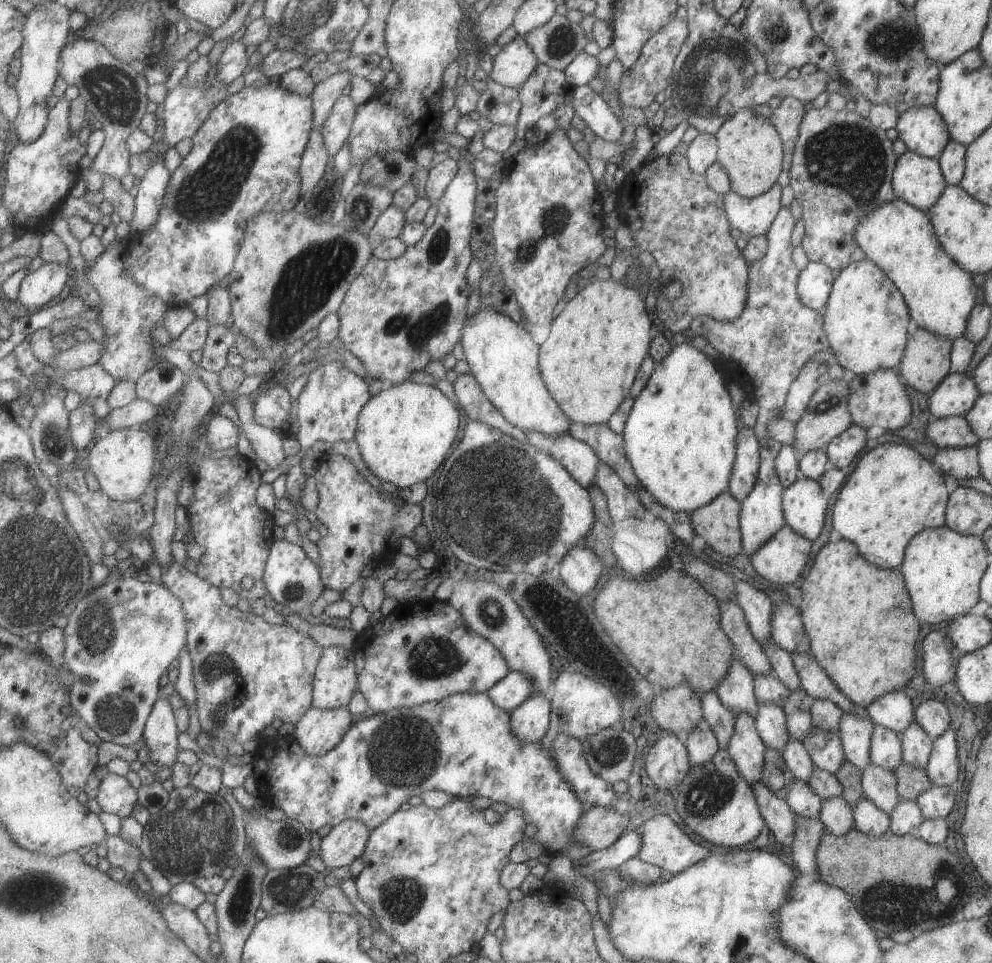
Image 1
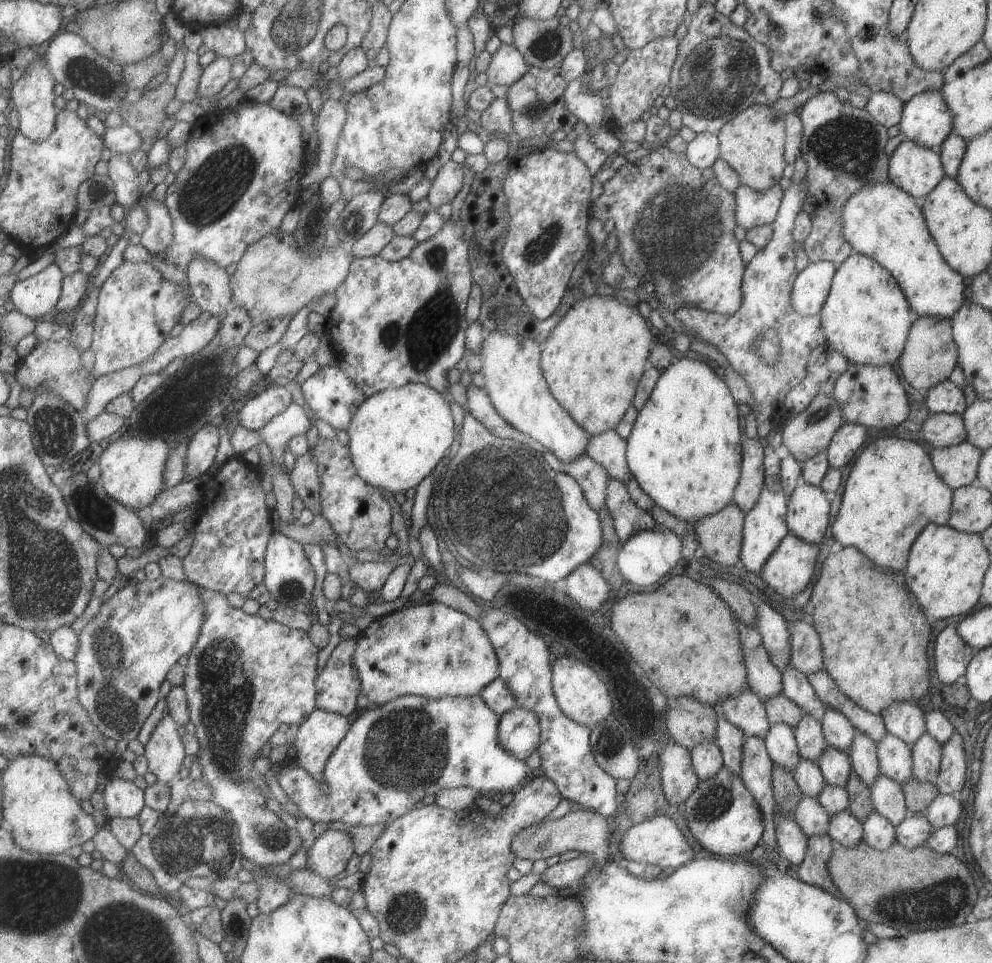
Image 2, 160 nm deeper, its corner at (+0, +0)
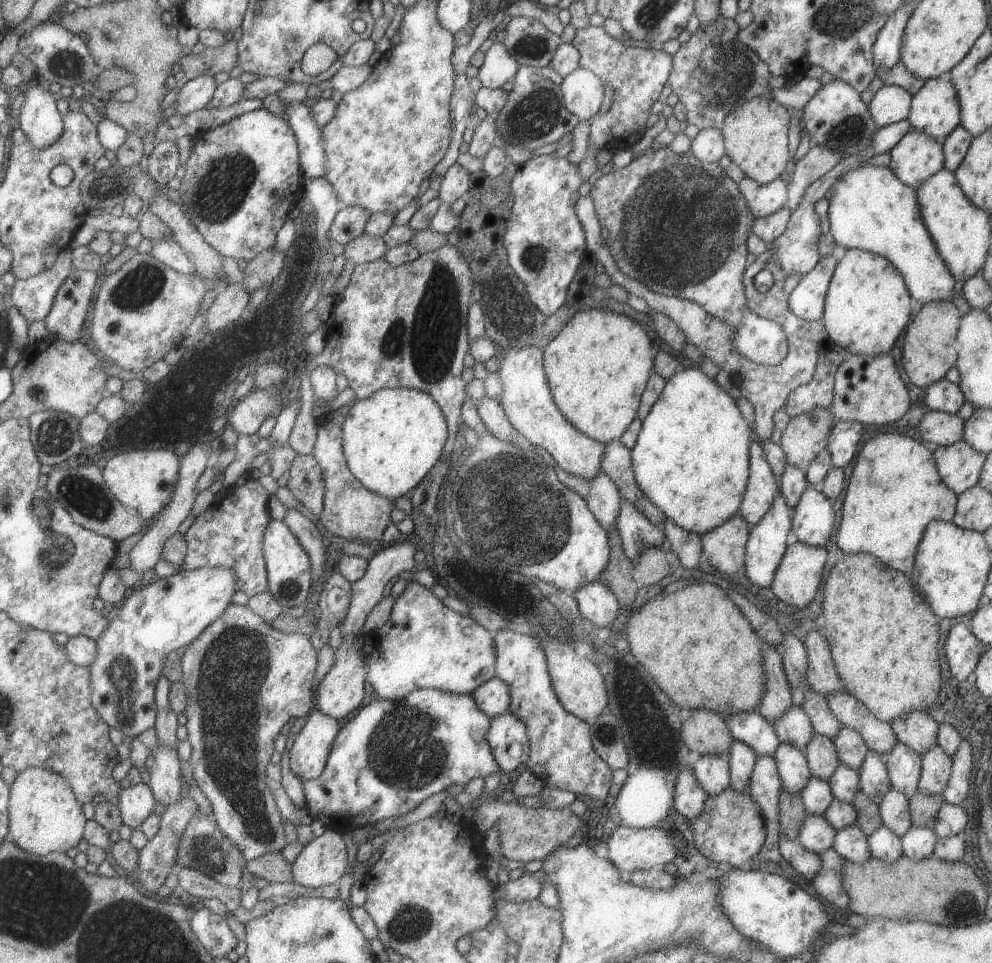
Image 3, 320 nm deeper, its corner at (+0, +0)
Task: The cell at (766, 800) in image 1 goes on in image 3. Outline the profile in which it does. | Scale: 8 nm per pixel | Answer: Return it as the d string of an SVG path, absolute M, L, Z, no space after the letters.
M780 834L778 839L778 850L793 870L806 880L813 880L813 876L821 868L821 860L817 853L805 850L797 841L789 840L783 834Z

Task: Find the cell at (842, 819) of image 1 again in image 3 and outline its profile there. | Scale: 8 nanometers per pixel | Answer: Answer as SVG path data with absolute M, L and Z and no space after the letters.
M854 824L835 832L832 848L843 861L853 864L865 864L870 858L865 834Z

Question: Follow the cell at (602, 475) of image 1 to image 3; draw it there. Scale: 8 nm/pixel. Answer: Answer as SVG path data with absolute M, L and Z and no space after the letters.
M619 500L619 512L617 512L615 524L624 556L631 564L637 562L637 558L643 550L647 550L651 546L653 548L666 546L662 529L653 526L627 500Z

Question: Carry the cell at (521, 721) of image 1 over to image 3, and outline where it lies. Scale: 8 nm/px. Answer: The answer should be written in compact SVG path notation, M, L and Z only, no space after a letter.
M511 712L491 718L485 738L491 748L493 760L504 776L525 766L529 756L527 728Z

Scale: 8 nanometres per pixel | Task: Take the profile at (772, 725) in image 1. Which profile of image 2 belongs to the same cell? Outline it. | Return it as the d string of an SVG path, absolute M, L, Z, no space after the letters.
M783 722L769 724L769 730L767 730L767 734L763 736L763 740L766 752L772 763L793 773L800 757L792 727L783 724Z

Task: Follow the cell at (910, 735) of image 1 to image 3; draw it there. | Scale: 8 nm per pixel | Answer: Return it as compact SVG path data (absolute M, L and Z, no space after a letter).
M937 744L920 757L921 773L917 784L919 792L941 795L951 774L951 757Z

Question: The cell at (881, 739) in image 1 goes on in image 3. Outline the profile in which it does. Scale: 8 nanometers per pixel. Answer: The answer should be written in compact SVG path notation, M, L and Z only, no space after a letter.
M901 742L885 756L885 769L889 778L890 788L901 792L909 798L918 790L917 784L921 773L921 757Z

